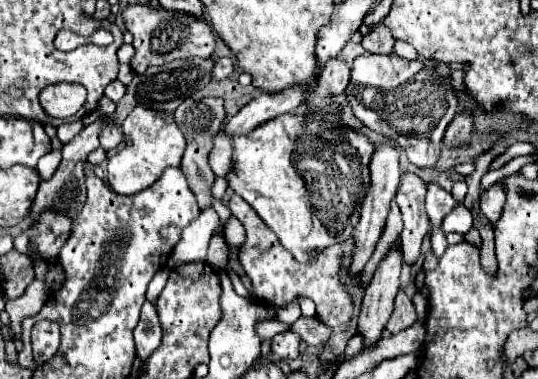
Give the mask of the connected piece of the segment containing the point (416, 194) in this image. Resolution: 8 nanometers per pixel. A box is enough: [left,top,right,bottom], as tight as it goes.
[395,172,429,264]

